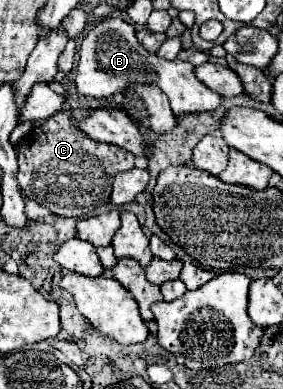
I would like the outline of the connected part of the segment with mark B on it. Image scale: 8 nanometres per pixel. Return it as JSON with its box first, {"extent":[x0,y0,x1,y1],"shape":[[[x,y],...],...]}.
{"extent":[76,18,222,114],"shape":[[[120,18],[100,20],[84,38],[80,46],[80,62],[76,68],[76,90],[88,98],[108,98],[122,92],[126,86],[136,82],[156,84],[170,100],[174,114],[200,114],[214,112],[222,106],[222,98],[206,88],[196,76],[194,66],[184,60],[164,60],[150,54],[136,40],[134,28]]]}

